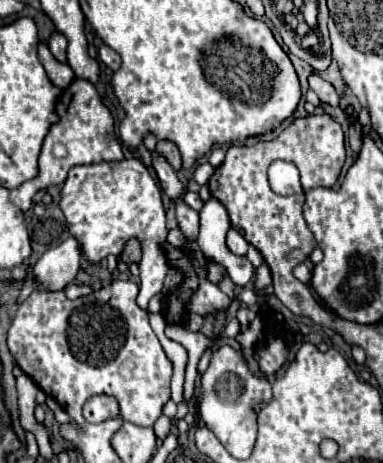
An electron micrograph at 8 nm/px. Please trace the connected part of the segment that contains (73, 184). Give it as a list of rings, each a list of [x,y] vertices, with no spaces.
[[[126,157],[122,159],[122,163],[72,167],[62,187],[60,209],[66,217],[70,233],[80,241],[82,253],[90,263],[98,263],[110,253],[120,253],[130,237],[140,239],[144,255],[140,261],[142,301],[138,301],[138,307],[148,311],[150,299],[162,293],[168,273],[168,263],[160,249],[160,243],[166,239],[168,229],[160,187],[148,173],[146,165],[138,157]]]

